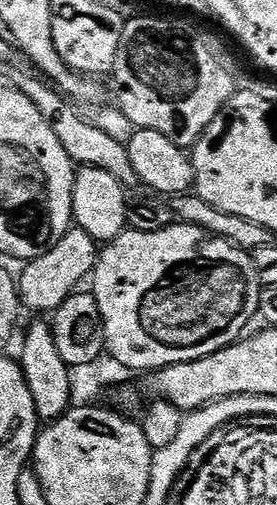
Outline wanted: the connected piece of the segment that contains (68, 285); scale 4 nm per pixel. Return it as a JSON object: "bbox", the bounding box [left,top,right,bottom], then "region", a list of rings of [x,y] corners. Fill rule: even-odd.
{"bbox":[16,228,99,310],"region":[[[71,228],[55,246],[44,250],[40,257],[29,259],[23,265],[21,274],[16,278],[21,305],[30,310],[58,310],[60,304],[64,304],[64,300],[68,300],[68,296],[81,287],[78,285],[93,275],[99,253],[99,243],[92,236],[88,236],[88,232]]]}

